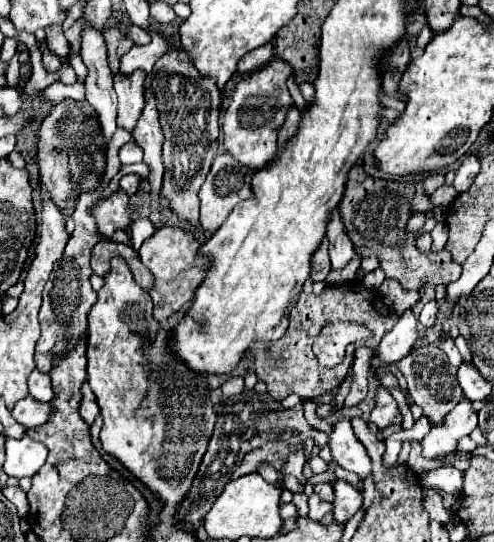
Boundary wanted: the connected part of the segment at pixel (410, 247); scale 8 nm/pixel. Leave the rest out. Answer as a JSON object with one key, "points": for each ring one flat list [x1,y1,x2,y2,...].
{"points":[[354,166,348,174,348,184,342,202,338,204,346,234,350,236,358,256,376,256,386,278,394,278,404,290,420,290,426,284,448,284,458,280,460,264,456,264,450,252,420,252,416,246,418,232,408,232,406,224,410,220,410,204,414,198,416,182,406,180,384,180,372,178,362,166]]}

